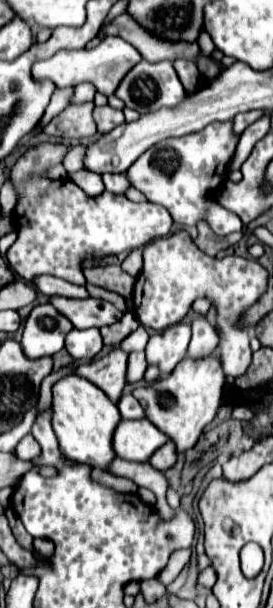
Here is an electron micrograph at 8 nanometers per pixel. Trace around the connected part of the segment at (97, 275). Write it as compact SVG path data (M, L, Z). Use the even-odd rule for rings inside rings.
M106 265L106 267L88 267L84 269L84 277L88 283L114 291L118 295L122 295L126 301L132 299L132 291L134 291L134 277L130 277L122 267L118 265Z

